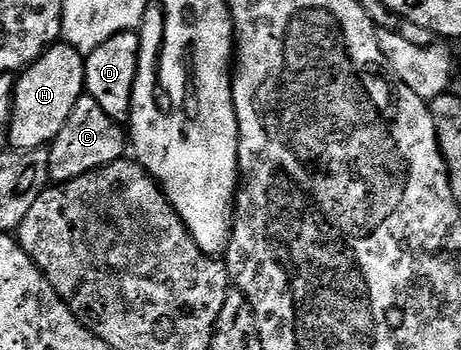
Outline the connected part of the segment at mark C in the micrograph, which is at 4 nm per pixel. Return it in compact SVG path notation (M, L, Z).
M86 94L79 98L79 102L75 102L75 110L71 110L63 130L59 130L48 149L50 181L54 185L68 184L70 180L79 178L91 170L99 170L122 159L127 152L127 132L100 108L95 98Z

